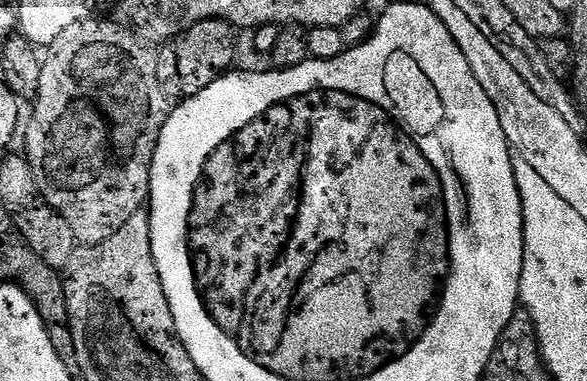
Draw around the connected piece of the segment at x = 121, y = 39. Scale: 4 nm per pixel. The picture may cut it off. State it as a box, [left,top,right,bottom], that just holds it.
[24,18,172,245]

